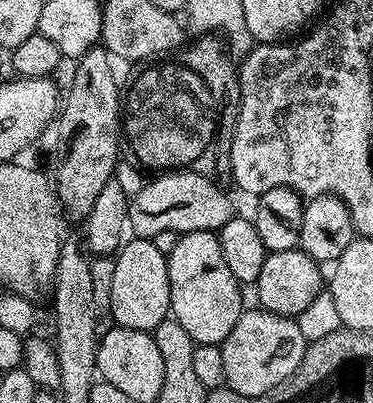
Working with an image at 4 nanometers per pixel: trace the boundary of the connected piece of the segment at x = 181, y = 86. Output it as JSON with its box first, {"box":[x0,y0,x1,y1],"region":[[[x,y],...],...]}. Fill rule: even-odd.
{"box":[121,61,216,173],"region":[[[159,61],[147,65],[143,72],[131,83],[131,88],[125,91],[125,102],[121,107],[121,131],[131,146],[134,162],[140,168],[152,167],[152,172],[166,173],[187,169],[200,159],[208,150],[211,138],[215,135],[215,100],[216,96],[206,87],[205,81],[192,69],[184,67],[179,61]]]}

